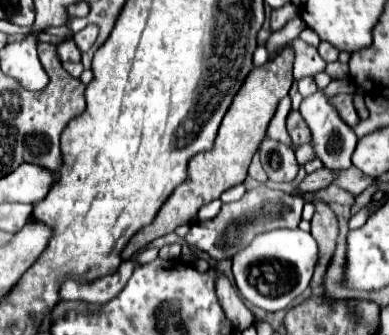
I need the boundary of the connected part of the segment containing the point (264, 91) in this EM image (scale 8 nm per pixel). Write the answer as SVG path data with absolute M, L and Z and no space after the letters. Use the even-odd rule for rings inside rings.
M285 49L273 61L267 61L265 65L255 67L251 71L251 75L245 79L245 85L239 89L239 95L233 99L233 105L229 107L229 111L225 113L225 117L221 121L219 135L215 139L213 149L209 149L207 153L197 153L189 161L187 179L169 195L169 199L163 203L163 207L159 209L155 219L147 227L137 231L137 235L131 237L131 241L127 243L127 247L121 253L123 261L129 261L131 257L135 257L135 253L145 249L153 239L175 231L175 227L193 223L197 219L197 211L203 205L211 203L213 199L219 199L223 191L245 181L251 157L255 155L259 143L265 139L263 129L265 129L265 125L269 125L279 99L283 99L291 89L291 83L293 83L291 69L293 69L293 51Z

